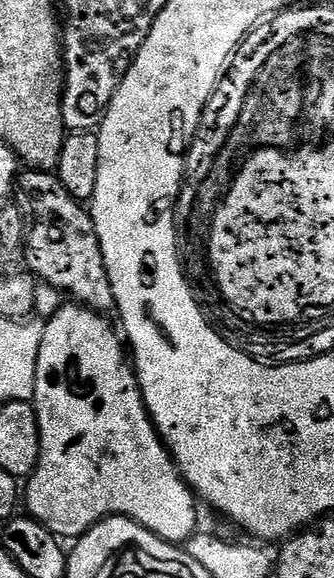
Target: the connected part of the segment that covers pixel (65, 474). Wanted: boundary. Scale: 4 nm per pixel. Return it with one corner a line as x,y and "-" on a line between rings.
65,303
60,306
49,321
43,322
42,343
38,351
38,363
36,364
36,395
34,408
36,422
40,428
40,458
36,464
36,470
27,478
26,488
22,493
22,501
26,506
27,516
33,517
38,523
42,523
51,533
61,539
79,539
86,530
94,527
100,521
108,517
128,517
131,521
137,521
142,527
149,529
154,535
158,535
164,541
184,543
197,532
196,505
197,498
188,488
184,477
176,468
176,462
172,460
172,454
164,446
164,440
160,438
160,432
152,422
148,408
144,402
144,396
140,390
140,382
136,380
135,368
130,364
129,354
126,352
125,342
121,334
108,322
105,314
97,313
95,309
89,309
80,303

